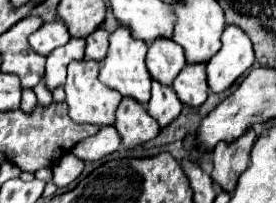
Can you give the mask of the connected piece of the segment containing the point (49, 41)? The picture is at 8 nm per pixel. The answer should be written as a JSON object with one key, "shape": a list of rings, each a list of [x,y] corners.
{"shape":[[[57,19],[53,23],[43,23],[33,35],[29,35],[29,45],[33,47],[35,53],[47,57],[53,49],[65,45],[71,39],[67,27]]]}

